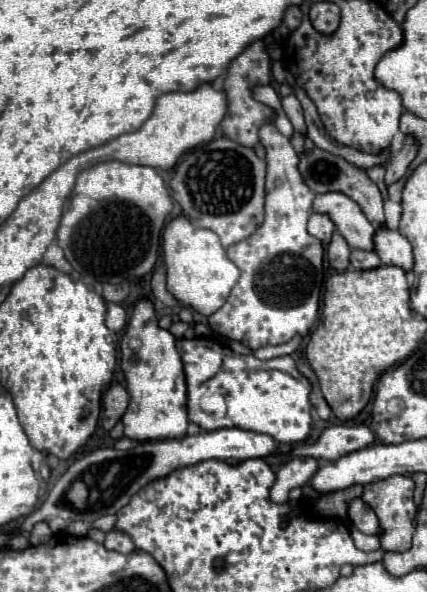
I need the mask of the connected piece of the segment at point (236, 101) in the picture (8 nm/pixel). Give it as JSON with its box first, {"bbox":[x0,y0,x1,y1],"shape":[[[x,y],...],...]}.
{"bbox":[220,40,274,148],"shape":[[[262,40],[250,44],[236,60],[232,60],[226,80],[224,80],[224,94],[228,98],[228,116],[220,122],[220,128],[226,138],[232,138],[232,142],[240,142],[242,146],[254,148],[258,140],[258,130],[262,124],[270,120],[274,110],[262,102],[256,102],[252,98],[252,88],[264,86],[270,82],[270,56],[262,44]]]}

